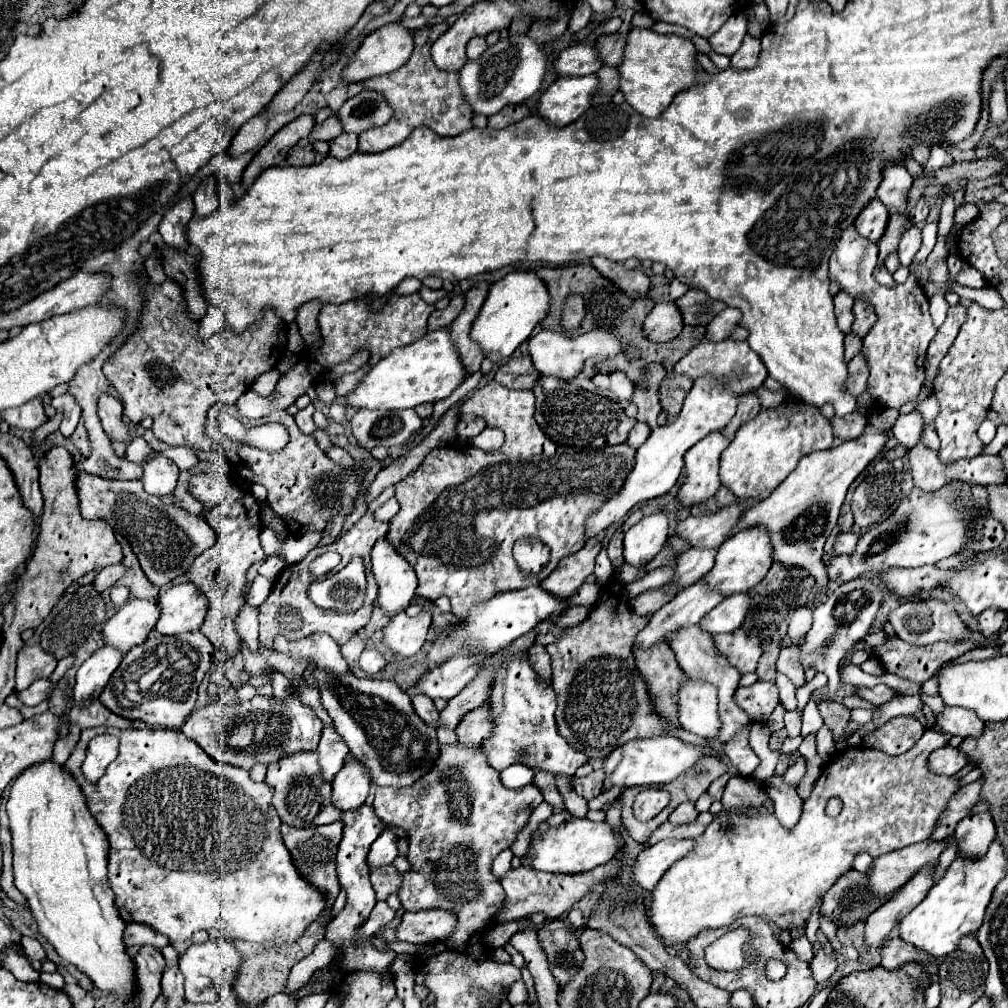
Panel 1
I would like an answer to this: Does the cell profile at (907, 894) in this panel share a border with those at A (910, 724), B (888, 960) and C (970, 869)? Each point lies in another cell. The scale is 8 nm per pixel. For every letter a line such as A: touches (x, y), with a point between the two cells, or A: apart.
A: apart
B: touches (881, 945)
C: touches (916, 906)

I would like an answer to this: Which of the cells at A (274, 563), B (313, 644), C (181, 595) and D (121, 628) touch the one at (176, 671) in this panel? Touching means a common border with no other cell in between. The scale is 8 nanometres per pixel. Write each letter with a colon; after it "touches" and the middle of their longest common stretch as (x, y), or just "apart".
A: apart
B: apart
C: touches (180, 633)
D: touches (136, 645)

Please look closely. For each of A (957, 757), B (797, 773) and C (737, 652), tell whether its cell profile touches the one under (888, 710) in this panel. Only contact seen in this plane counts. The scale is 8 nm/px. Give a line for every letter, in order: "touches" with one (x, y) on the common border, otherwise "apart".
A: apart
B: apart
C: apart

